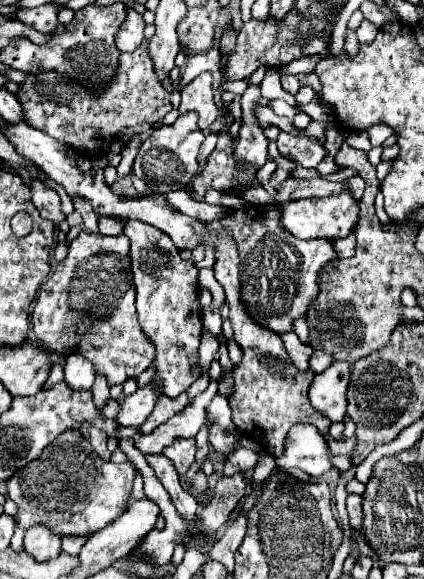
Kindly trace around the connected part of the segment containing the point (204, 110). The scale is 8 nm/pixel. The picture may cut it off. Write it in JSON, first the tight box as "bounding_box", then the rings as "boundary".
{"bounding_box":[180,72,218,130],"boundary":[[[202,72],[198,78],[194,78],[190,84],[186,84],[182,90],[182,102],[180,102],[180,112],[198,112],[200,120],[200,130],[206,130],[216,118],[218,118],[218,106],[214,102],[212,94],[212,74]]]}

